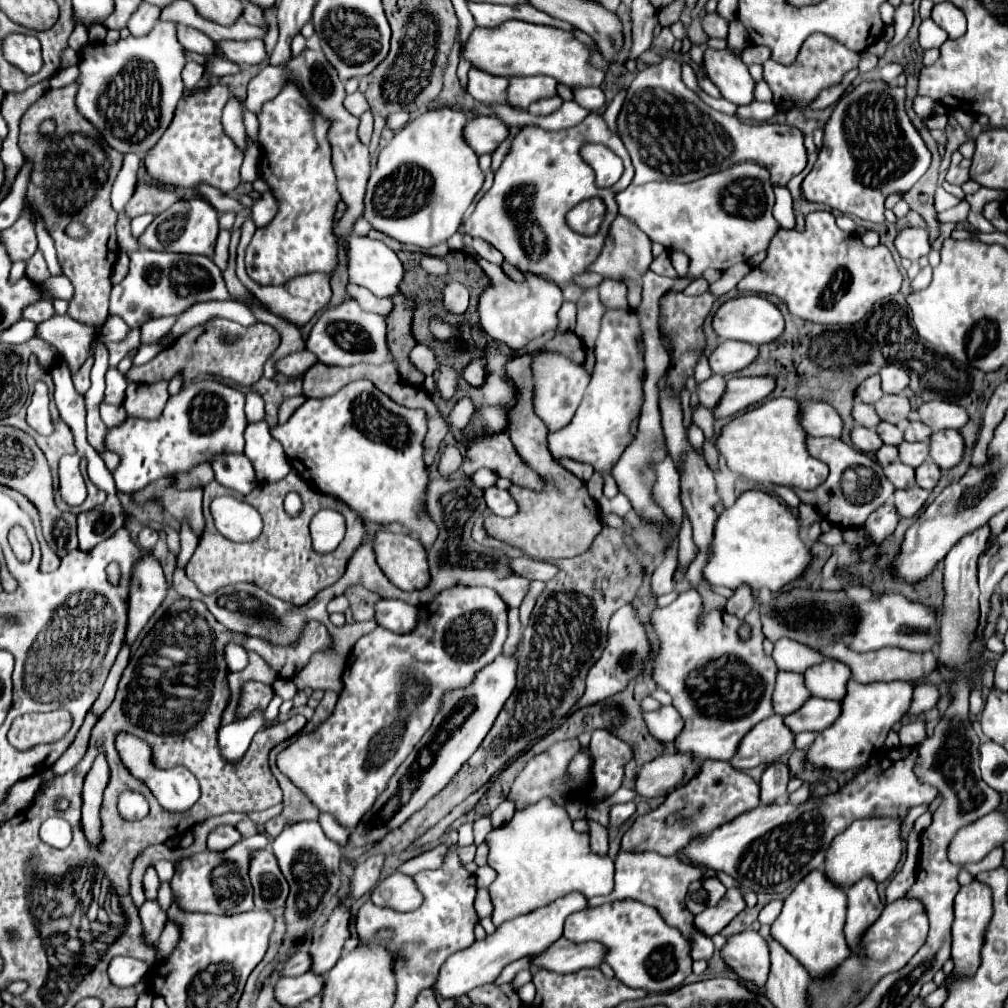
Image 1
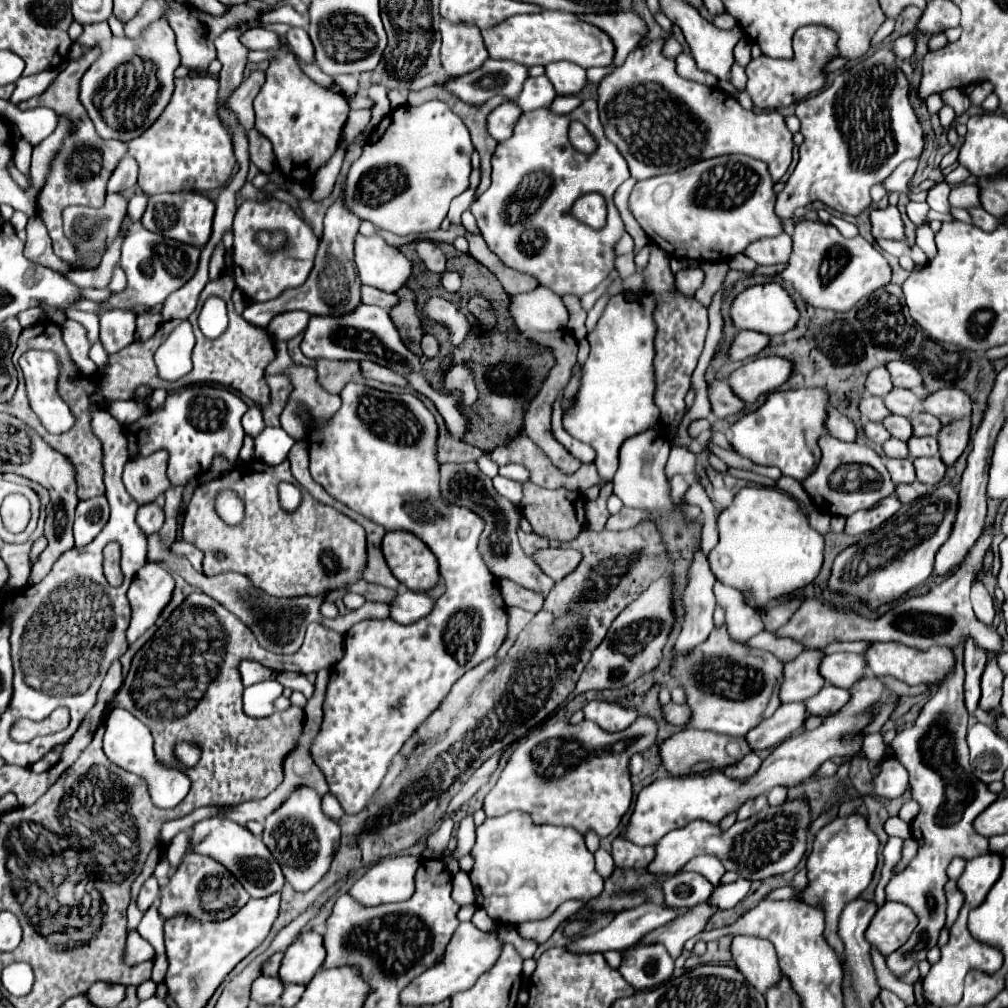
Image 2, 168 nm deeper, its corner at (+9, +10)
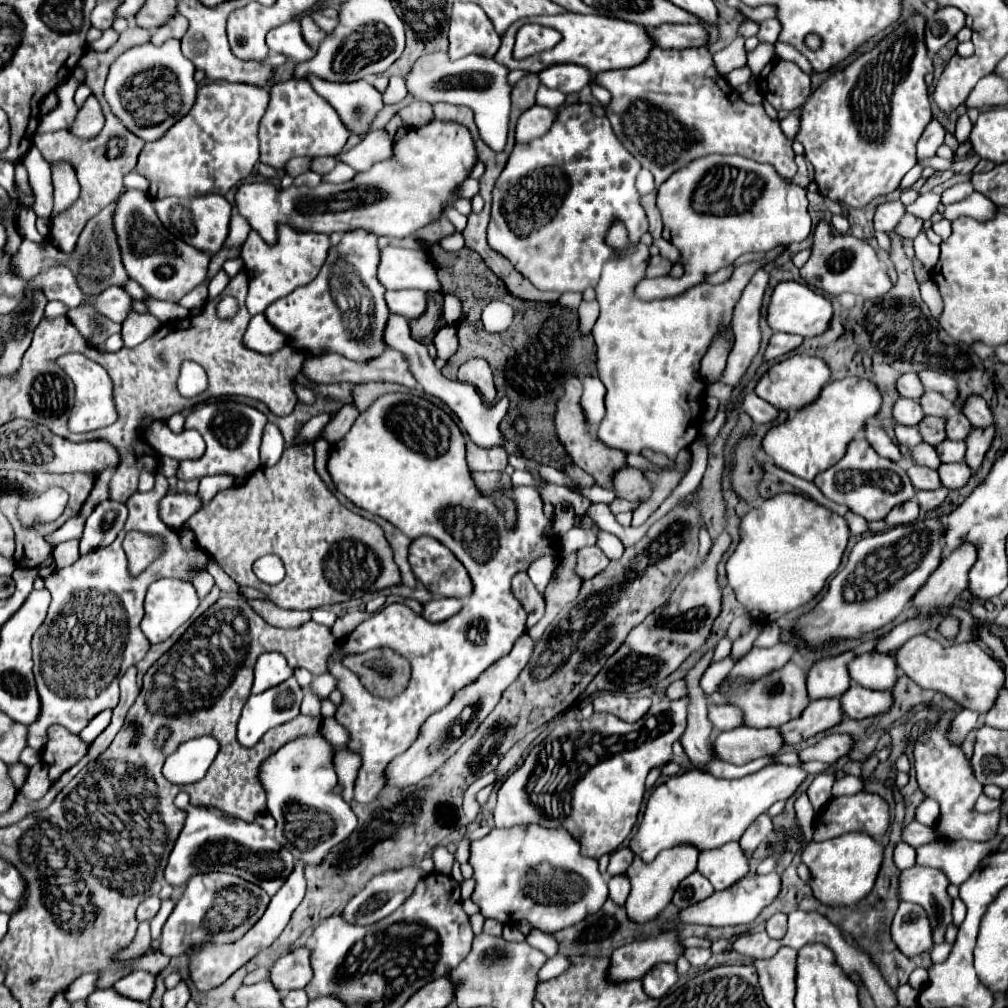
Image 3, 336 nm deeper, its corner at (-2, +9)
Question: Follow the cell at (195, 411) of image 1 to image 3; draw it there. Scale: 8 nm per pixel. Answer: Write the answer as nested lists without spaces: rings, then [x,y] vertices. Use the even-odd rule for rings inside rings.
[[[207,400],[197,404],[185,418],[185,430],[193,428],[197,430],[205,444],[207,450],[201,458],[197,460],[179,460],[177,468],[177,480],[193,480],[193,478],[203,478],[209,474],[217,472],[227,472],[237,476],[239,480],[247,478],[253,474],[253,470],[259,468],[259,444],[261,444],[261,432],[267,422],[267,416],[259,412],[253,406],[235,402],[235,400]]]

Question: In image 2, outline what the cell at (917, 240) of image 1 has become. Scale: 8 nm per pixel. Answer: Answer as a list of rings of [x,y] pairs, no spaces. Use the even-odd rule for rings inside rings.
[[[884,207],[884,209],[870,209],[872,221],[872,235],[886,237],[886,239],[904,239],[904,223],[900,219],[898,207]]]

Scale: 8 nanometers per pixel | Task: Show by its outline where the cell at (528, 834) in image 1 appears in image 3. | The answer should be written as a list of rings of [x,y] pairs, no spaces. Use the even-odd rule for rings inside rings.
[[[517,824],[505,830],[493,828],[487,836],[471,842],[471,858],[477,880],[473,902],[481,908],[485,918],[495,918],[501,924],[517,924],[527,920],[531,926],[545,932],[559,932],[565,926],[573,926],[573,922],[581,922],[581,918],[595,914],[607,900],[607,882],[597,870],[597,860],[581,854],[581,844],[569,834],[565,828],[543,828],[535,824]],[[543,862],[547,862],[555,870],[563,870],[567,874],[575,874],[581,886],[581,894],[573,900],[541,904],[525,892],[525,878],[529,872],[537,870]]]

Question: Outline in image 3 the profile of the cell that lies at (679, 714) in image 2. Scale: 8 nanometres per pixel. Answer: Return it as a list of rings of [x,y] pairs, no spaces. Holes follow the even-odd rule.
[[[709,704],[709,722],[713,724],[715,730],[729,730],[729,728],[737,728],[741,726],[741,710],[737,710],[735,706],[715,706]]]

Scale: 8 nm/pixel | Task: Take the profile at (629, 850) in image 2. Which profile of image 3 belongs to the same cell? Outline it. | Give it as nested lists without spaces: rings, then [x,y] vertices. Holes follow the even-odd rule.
[[[615,850],[611,854],[611,862],[609,862],[609,874],[625,874],[627,868],[633,862],[633,852],[631,850]]]

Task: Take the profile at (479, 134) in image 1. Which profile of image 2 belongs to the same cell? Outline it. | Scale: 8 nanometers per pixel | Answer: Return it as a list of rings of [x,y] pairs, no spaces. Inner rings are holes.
[[[516,101],[502,103],[498,109],[494,109],[488,115],[488,131],[496,141],[506,141],[514,133],[514,125],[518,121],[518,115],[522,115]]]

